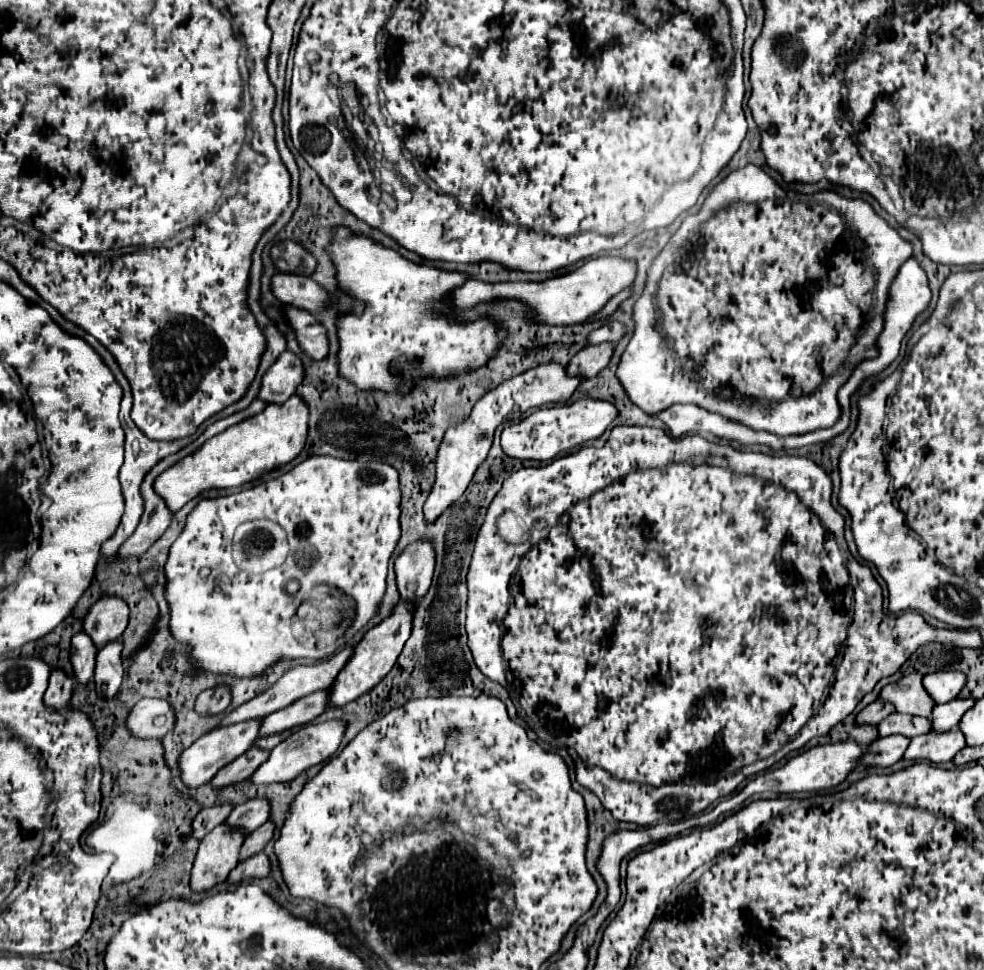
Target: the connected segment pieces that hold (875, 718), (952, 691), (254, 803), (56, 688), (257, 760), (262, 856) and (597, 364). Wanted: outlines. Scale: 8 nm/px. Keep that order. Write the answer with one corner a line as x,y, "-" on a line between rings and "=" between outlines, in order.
874,701
870,703
860,715
858,721
862,723
870,723
870,725
878,725
880,721
884,721
888,715
892,715
896,709
892,709
892,705
888,705
888,701
=
936,671
924,675
924,687
936,703
954,701
960,689
964,689
964,681
966,677
960,671
=
248,799
242,805
236,805
230,817
226,819
228,825
244,827
246,833
252,833
262,823
266,823
270,817
270,801
264,799
=
52,669
50,683
48,683
48,689
46,689
46,695
44,695
44,703
52,709
66,707
70,703
72,689
74,689
74,681
66,675
66,671
=
258,747
248,749
248,753
240,755
228,767
220,769
220,773
210,783
216,785
216,787
224,787
224,785
230,785
230,783
238,783
238,781
248,779
256,771
256,767
260,767
268,759
268,753
270,751
264,751
264,749
258,749
=
260,851
256,855
240,861
236,865
236,869
230,873
228,881
236,883
236,881
242,881
246,877
260,877
262,879
262,877
268,877
268,875
270,875
270,859
264,851
=
600,343
600,345
588,345
572,361
568,363
568,375
580,375
580,377
594,377
598,375
612,359
614,345
612,343

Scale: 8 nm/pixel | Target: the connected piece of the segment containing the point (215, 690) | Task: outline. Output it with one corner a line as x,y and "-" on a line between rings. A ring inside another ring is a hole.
216,685
212,689
206,689
196,699
196,711
198,713
222,713
232,703
232,693
228,685

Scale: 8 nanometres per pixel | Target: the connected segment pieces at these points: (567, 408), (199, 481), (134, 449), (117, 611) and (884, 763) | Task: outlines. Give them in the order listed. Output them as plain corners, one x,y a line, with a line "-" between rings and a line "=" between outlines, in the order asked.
580,399
576,403
544,407
522,419
520,423
508,425
502,431
502,451
520,461
552,461
560,453
566,453
586,441
600,439
610,423
618,417
618,409
610,401
602,399
=
294,395
286,403
268,405
260,415
250,417
236,427
230,427
228,431
208,439
194,455
170,467
156,479
156,493
160,493
166,499
170,511
176,513
204,491
240,487
248,481
258,479
262,473
284,467
302,453
306,437
308,407
304,407
302,397
=
122,387
122,389
124,389
124,399
122,399
122,409
120,409
120,423
126,433
126,457
124,457
124,465
120,469
120,483
122,483
122,493
124,493
124,501
126,501
126,511
122,515
122,521
120,521
116,533
102,545
104,555
114,555
120,549
120,545
136,531
136,525
144,513
144,499
140,497
140,481
144,481
144,473
148,473
148,469
152,469
152,465
156,465
164,457
176,453
174,447
170,445
170,441
152,441
152,439
140,435
140,429
130,419
132,391
130,391
130,387
=
100,597
90,607
90,611
84,617
84,631
92,637
94,645
98,649
102,649
106,643
120,639
120,635
124,633
124,629
128,625
128,615
130,615
130,609
128,609
128,603
124,603
124,599
118,599
118,597
=
892,735
892,737
880,737
880,741
874,741
864,757
864,763
876,765
876,767
892,767
894,763
898,763
906,749
908,749
908,741
906,737
900,735

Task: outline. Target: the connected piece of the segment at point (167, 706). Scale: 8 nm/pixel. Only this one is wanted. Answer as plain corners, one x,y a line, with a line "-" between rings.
142,699
130,711
126,725
140,739
164,737
176,725
174,707
168,699

